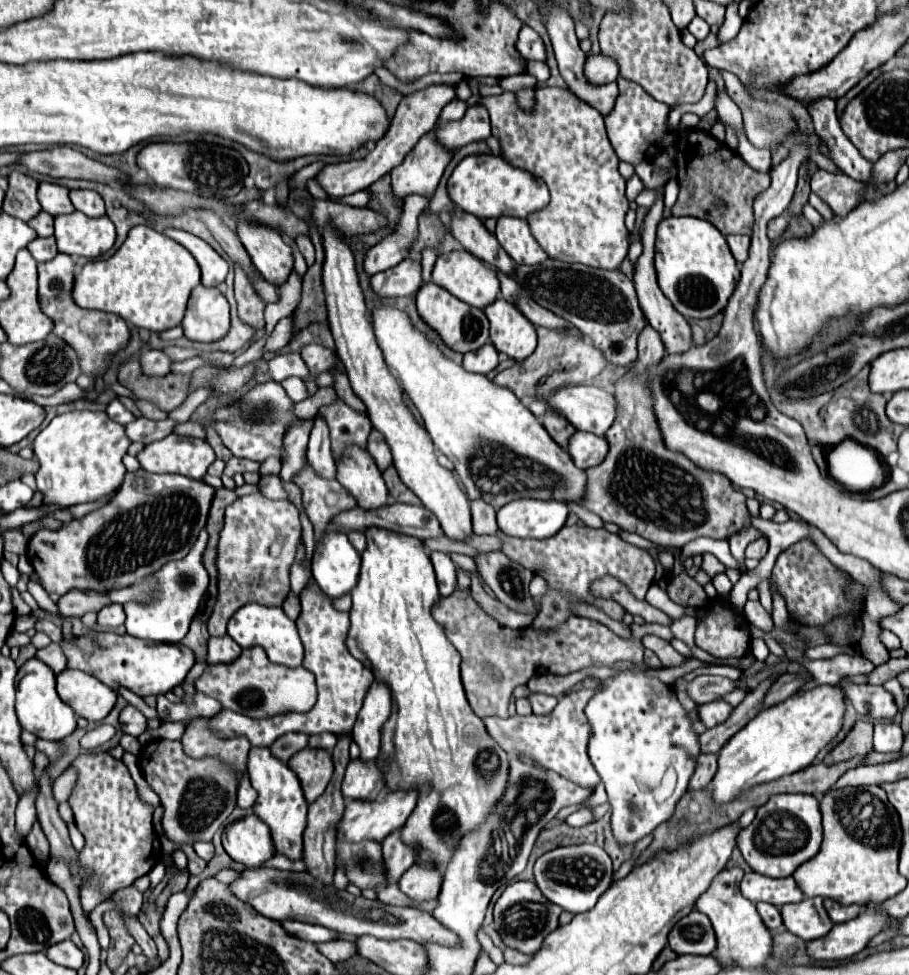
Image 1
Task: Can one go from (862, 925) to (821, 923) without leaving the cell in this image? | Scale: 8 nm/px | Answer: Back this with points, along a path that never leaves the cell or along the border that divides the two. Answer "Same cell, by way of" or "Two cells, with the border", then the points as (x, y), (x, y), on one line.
Two cells, with the border (807, 942), (826, 936), (833, 929), (834, 924)

